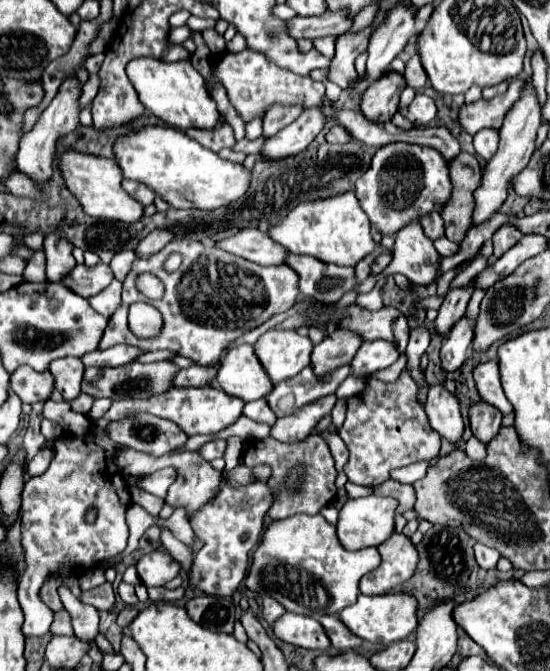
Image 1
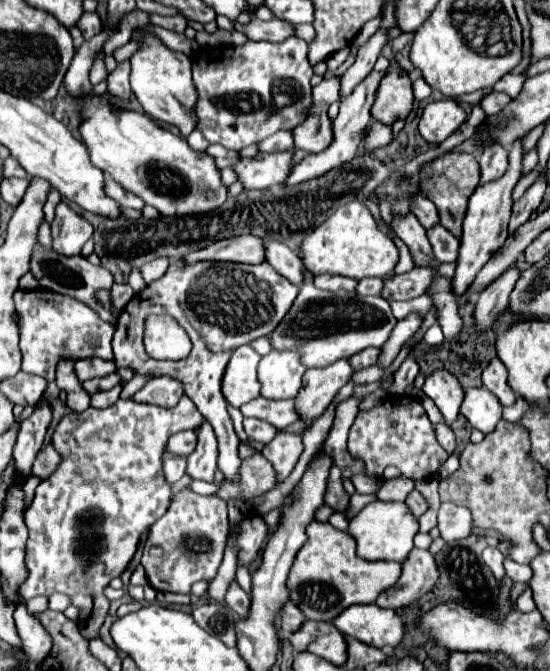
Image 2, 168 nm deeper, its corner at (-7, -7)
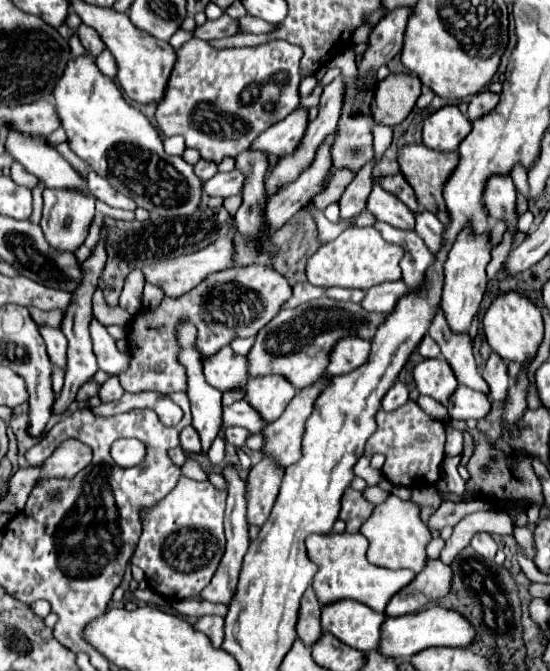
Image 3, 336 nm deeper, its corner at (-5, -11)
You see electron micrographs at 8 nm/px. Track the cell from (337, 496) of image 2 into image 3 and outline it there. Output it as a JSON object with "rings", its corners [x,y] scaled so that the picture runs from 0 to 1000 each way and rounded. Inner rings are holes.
{"rings":[[[633,727],[633,733],[625,733],[625,745],[618,748],[618,769],[615,772],[629,778],[629,793],[651,793],[658,778],[673,769],[676,757],[680,754],[662,745],[658,733]]]}

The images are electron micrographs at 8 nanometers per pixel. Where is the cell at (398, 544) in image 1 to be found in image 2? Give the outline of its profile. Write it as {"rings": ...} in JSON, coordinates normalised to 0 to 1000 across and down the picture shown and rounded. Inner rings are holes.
{"rings":[[[753,817],[753,823],[745,823],[745,835],[731,841],[731,858],[724,861],[716,876],[695,882],[684,900],[691,906],[716,906],[716,909],[742,903],[745,897],[782,882],[793,864],[796,864],[796,844],[789,829],[778,820]]]}

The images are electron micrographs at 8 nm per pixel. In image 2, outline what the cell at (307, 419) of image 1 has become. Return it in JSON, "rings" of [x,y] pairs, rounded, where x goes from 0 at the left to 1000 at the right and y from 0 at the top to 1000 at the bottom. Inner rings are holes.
{"rings":[[[502,647],[502,653],[480,665],[476,680],[498,694],[502,718],[516,718],[535,700],[549,677],[549,650],[545,647]]]}

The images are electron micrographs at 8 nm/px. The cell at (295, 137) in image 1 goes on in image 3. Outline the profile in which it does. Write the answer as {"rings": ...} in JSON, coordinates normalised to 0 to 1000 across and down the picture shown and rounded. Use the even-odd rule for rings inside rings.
{"rings":[[[396,256],[389,265],[382,265],[378,271],[371,271],[371,289],[378,292],[422,292],[422,289],[436,289],[436,280],[444,280],[444,268],[447,262],[440,256]]]}

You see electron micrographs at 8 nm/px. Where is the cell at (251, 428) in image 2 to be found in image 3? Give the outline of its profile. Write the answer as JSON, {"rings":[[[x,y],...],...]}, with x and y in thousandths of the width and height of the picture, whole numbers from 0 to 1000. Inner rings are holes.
{"rings":[[[425,635],[425,638],[411,638],[411,641],[407,641],[407,653],[411,653],[418,662],[440,668],[440,665],[447,662],[447,656],[455,653],[455,644],[451,644],[447,638]]]}

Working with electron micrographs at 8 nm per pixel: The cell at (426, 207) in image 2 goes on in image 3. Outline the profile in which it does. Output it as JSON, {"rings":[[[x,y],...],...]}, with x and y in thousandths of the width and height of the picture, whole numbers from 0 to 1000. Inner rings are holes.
{"rings":[[[720,259],[720,262],[713,262],[713,265],[695,265],[695,268],[691,268],[691,277],[695,277],[698,283],[705,283],[705,286],[716,286],[753,319],[764,316],[764,307],[756,304],[756,295],[753,295],[753,286],[749,286],[745,274],[735,268],[731,259]]]}

